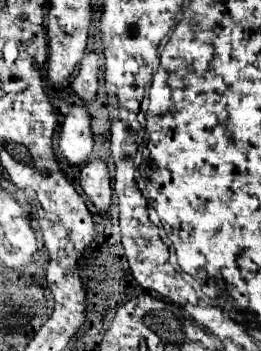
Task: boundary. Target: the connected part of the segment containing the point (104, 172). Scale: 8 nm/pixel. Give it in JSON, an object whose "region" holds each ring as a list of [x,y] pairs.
{"region":[[[104,159],[88,161],[80,171],[80,185],[98,211],[106,211],[112,199],[108,163]]]}

